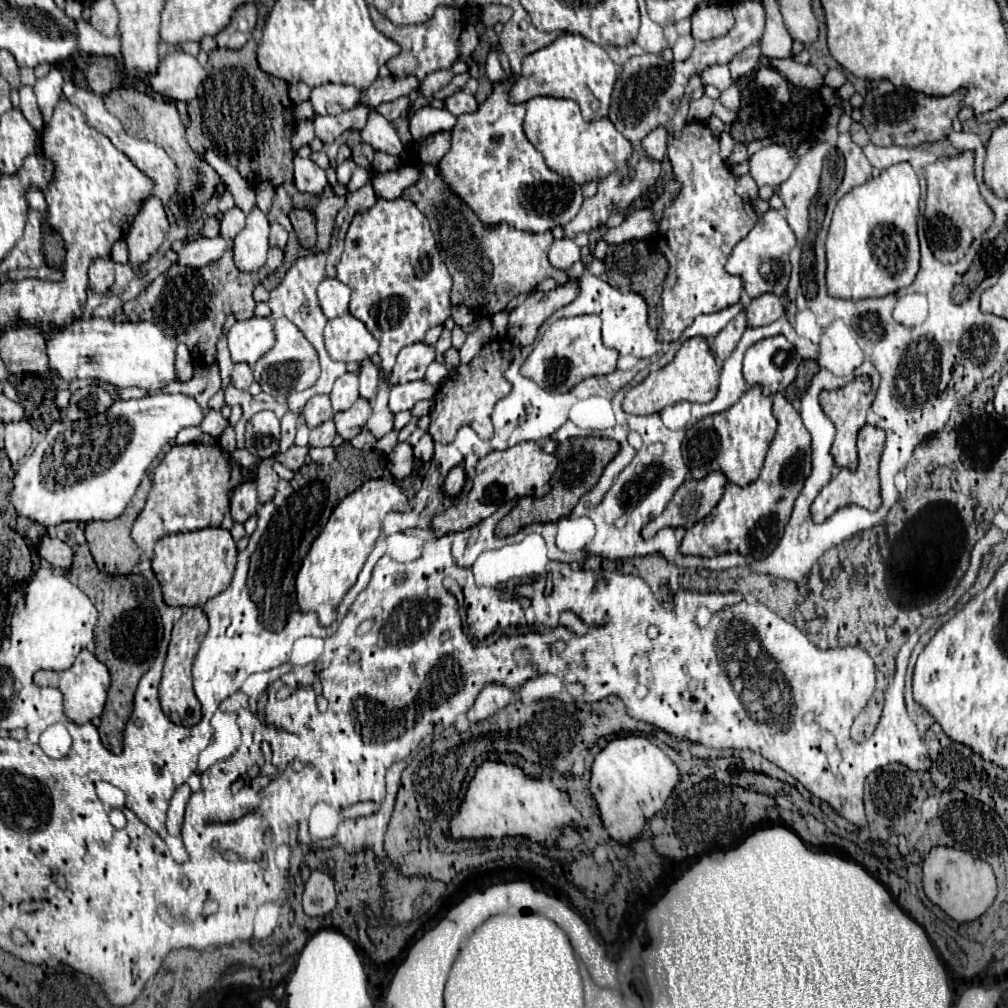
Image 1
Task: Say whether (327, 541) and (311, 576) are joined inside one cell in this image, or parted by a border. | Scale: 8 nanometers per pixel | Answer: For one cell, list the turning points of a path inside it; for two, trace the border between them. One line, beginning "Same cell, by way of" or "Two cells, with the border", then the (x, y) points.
Same cell, by way of (325, 567)

